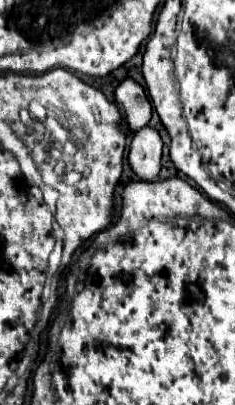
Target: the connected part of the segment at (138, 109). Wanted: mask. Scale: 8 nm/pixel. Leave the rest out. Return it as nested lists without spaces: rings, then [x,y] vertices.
[[[126,78],[120,82],[120,86],[116,88],[116,102],[122,108],[132,130],[140,130],[150,122],[152,104],[148,102],[144,88],[136,80]]]

